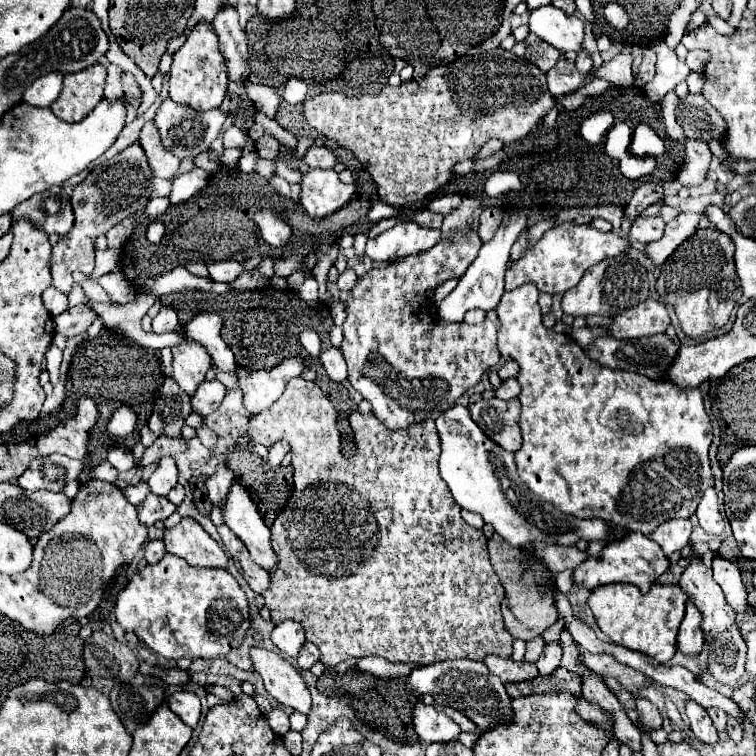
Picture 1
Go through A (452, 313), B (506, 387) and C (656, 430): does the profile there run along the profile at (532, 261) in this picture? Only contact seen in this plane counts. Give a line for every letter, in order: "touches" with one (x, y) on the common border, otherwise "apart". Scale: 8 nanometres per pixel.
A: touches (503, 277)
B: apart
C: touches (524, 284)

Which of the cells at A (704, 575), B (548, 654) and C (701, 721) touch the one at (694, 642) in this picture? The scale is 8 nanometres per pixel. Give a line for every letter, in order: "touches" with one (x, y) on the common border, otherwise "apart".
A: touches (701, 617)
B: apart
C: apart

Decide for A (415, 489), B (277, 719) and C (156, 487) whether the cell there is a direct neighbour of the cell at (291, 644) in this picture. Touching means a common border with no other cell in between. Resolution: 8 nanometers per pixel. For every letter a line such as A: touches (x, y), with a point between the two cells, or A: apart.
A: touches (298, 622)
B: apart
C: apart

